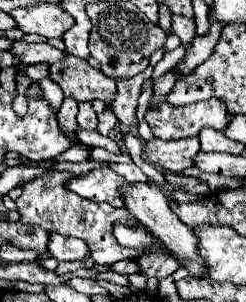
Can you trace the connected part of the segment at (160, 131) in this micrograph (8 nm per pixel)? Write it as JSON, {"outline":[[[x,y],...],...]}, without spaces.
{"outline":[[[162,99],[158,107],[150,107],[146,111],[144,119],[158,139],[186,139],[196,137],[202,127],[228,127],[230,115],[226,113],[224,99],[204,99],[184,107],[172,107]]]}

